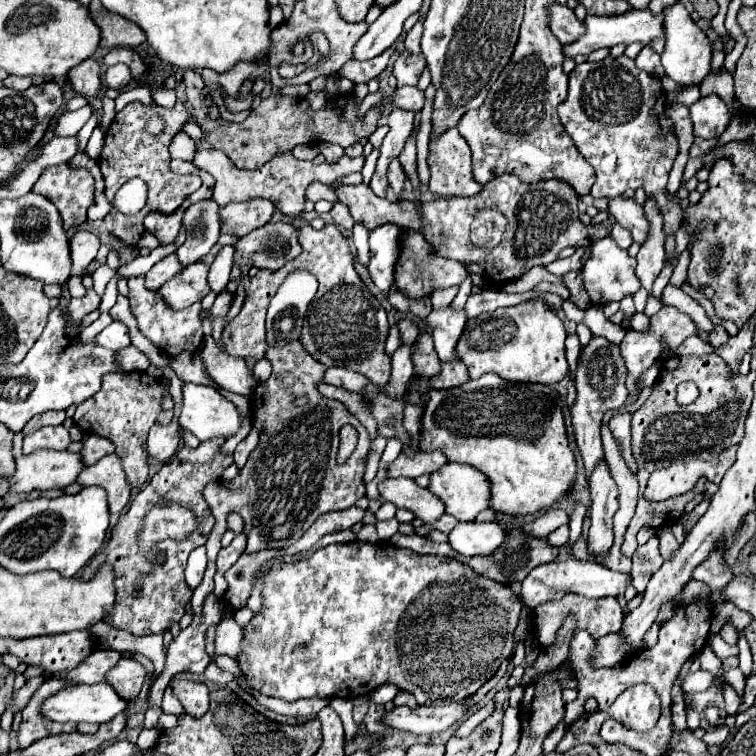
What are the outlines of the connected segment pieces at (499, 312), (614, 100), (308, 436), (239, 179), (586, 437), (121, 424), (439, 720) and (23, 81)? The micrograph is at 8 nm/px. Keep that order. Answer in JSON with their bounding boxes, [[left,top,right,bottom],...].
[[455,299,569,385],[559,55,683,235],[191,341,371,615],[195,149,365,217],[571,337,629,481],[73,371,165,487],[381,703,469,735],[5,75,31,91]]

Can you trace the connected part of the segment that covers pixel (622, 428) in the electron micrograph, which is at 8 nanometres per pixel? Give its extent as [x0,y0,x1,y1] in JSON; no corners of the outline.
[609,413,637,473]

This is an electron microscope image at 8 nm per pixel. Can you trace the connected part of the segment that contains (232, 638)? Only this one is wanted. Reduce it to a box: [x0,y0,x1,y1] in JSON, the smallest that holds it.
[215,617,243,659]

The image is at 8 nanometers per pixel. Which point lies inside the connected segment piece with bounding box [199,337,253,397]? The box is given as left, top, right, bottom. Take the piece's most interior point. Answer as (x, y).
(231, 374)

